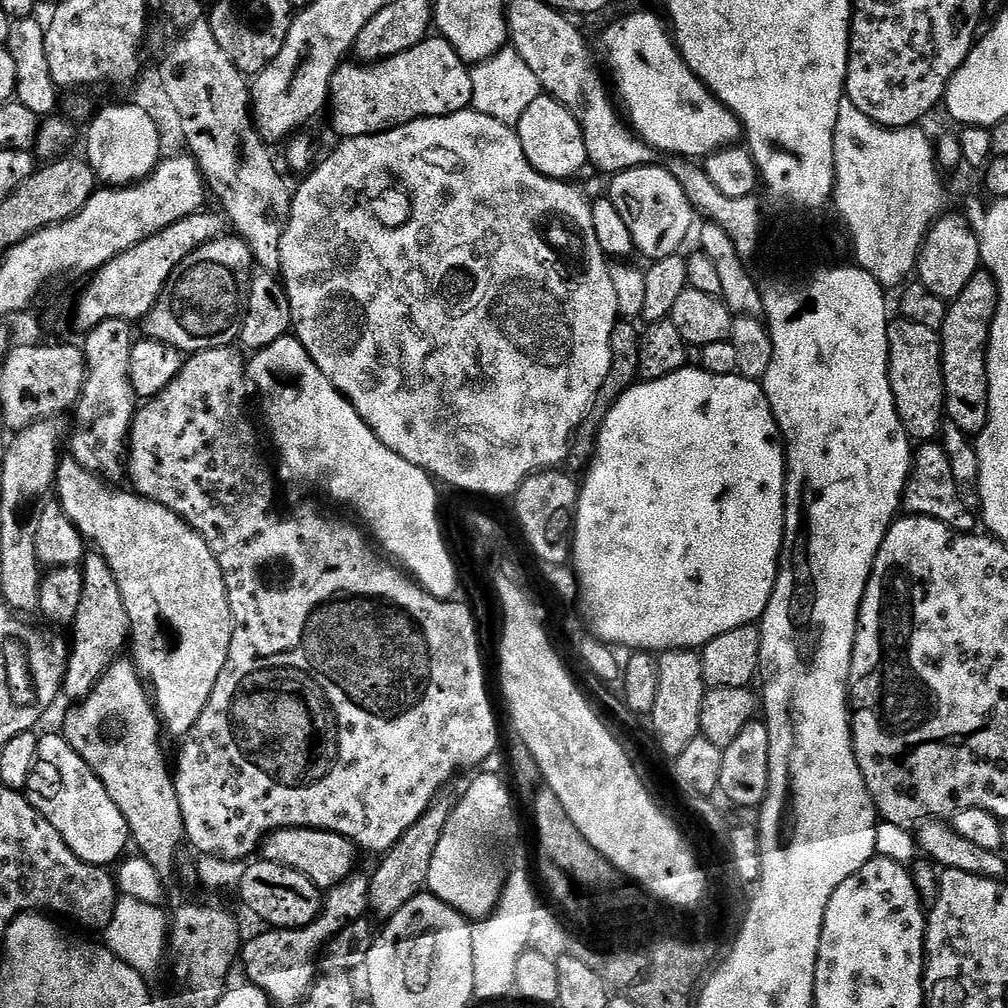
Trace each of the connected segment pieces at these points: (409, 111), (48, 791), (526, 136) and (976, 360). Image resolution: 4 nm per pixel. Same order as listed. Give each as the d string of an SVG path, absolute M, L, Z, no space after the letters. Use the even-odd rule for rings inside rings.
M429 38L378 64L341 63L332 75L330 112L332 128L340 138L370 136L424 116L446 116L463 112L472 102L472 73L450 42Z
M59 731L40 736L36 758L35 775L40 775L46 783L52 784L52 788L33 787L27 793L30 803L43 814L46 822L50 822L50 826L54 826L54 830L58 830L58 834L62 834L66 846L70 846L70 850L74 850L82 862L115 865L130 848L128 823L126 818L122 818L122 810L114 806L114 798L106 794L94 770L86 766L74 746L70 746L70 742Z
M541 94L541 96L536 98L530 104L526 113L522 114L522 118L517 121L516 129L527 161L543 176L550 177L552 180L570 180L583 167L587 167L588 151L586 150L585 138L581 132L581 127L578 126L574 116L552 96Z
M976 272L966 290L962 290L962 294L948 304L944 326L939 329L944 411L951 424L969 434L979 434L988 421L988 335L999 301L998 286L991 272Z

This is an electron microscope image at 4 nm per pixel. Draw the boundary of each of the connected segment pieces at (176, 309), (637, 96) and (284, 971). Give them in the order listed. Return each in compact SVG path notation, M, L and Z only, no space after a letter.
M224 234L203 244L172 272L156 306L142 321L143 335L158 343L168 344L181 354L229 347L237 339L233 320L234 316L241 315L245 307L253 275L254 257L243 238Z
M636 12L625 20L614 21L604 32L604 52L608 55L612 76L616 79L614 92L632 131L644 143L655 148L657 153L669 152L672 158L703 158L719 148L733 147L742 136L739 118L692 73L665 21L661 20L652 12Z
M351 876L348 877L347 880L345 880L343 883L341 883L338 887L329 889L327 891L327 894L325 895L323 904L322 904L322 912L321 916L317 918L314 922L310 924L310 926L306 928L294 928L294 929L273 929L273 930L266 930L268 932L264 934L260 934L248 941L248 939L243 943L243 946L241 947L241 955L240 960L243 964L244 962L244 968L246 970L247 981L252 984L253 987L258 988L263 994L272 1001L273 1005L276 1005L277 1007L280 1006L292 1006L294 1007L296 1005L299 1005L302 1000L306 997L307 993L311 989L312 985L314 984L316 980L316 973L314 974L314 962L318 960L318 955L321 953L321 950L327 945L328 941L330 941L334 936L336 936L338 933L342 931L342 929L345 928L346 925L352 924L356 920L363 919L365 917L365 914L369 911L370 905L368 902L368 896L369 896L369 884L368 880L362 878L362 880L358 879L358 876Z

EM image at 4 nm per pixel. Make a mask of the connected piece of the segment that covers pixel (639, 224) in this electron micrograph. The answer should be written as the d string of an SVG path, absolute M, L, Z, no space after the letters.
M645 166L615 173L606 196L612 200L615 210L621 215L630 230L630 238L637 253L641 252L648 262L655 262L681 251L684 239L692 228L694 209L686 198L678 178L667 167Z

